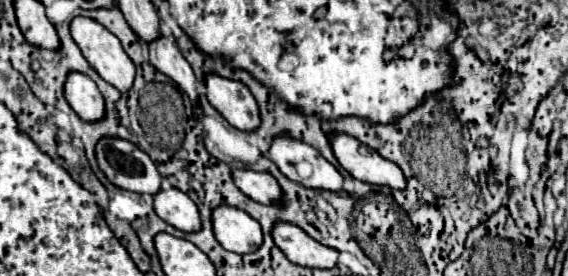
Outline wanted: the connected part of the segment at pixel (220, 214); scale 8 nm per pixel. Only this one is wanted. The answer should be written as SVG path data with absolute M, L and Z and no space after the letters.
M216 206L212 210L212 228L220 246L230 252L246 254L258 250L262 244L260 224L234 206Z

